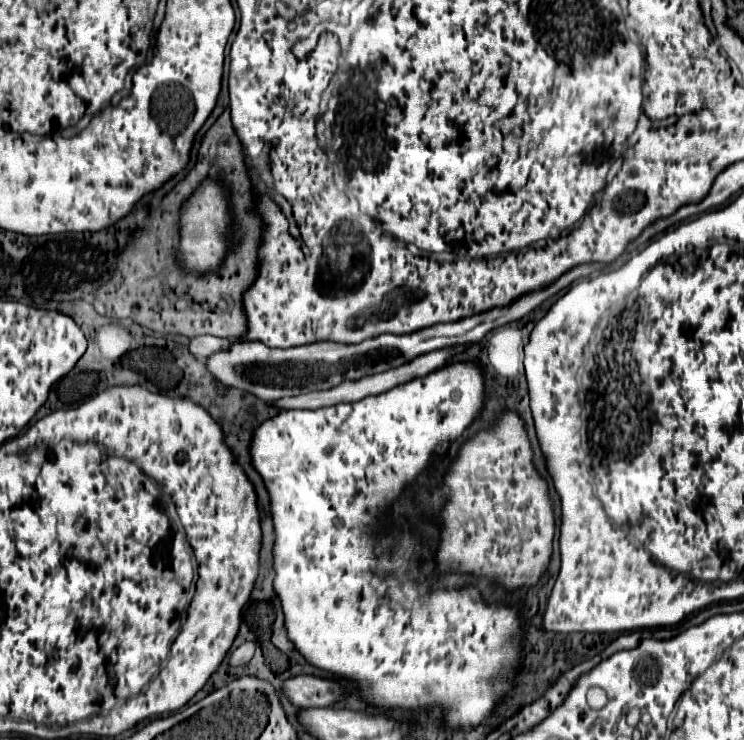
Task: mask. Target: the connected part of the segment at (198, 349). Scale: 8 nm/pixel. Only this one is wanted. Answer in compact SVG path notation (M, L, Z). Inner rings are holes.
M199 336L189 342L189 352L195 358L205 358L205 356L209 356L209 352L215 352L221 346L227 348L229 340L221 340L221 338L213 338L213 336Z

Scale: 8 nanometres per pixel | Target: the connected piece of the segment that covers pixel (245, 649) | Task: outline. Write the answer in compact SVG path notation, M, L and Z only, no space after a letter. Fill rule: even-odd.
M245 642L241 644L231 656L229 656L229 666L245 666L255 652L255 644L253 642Z

